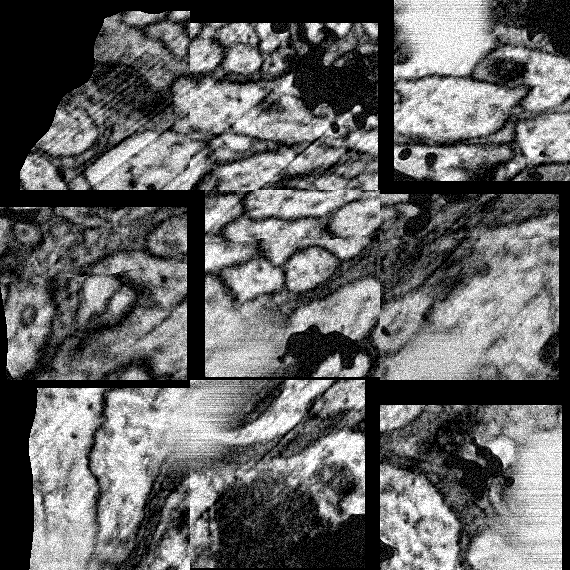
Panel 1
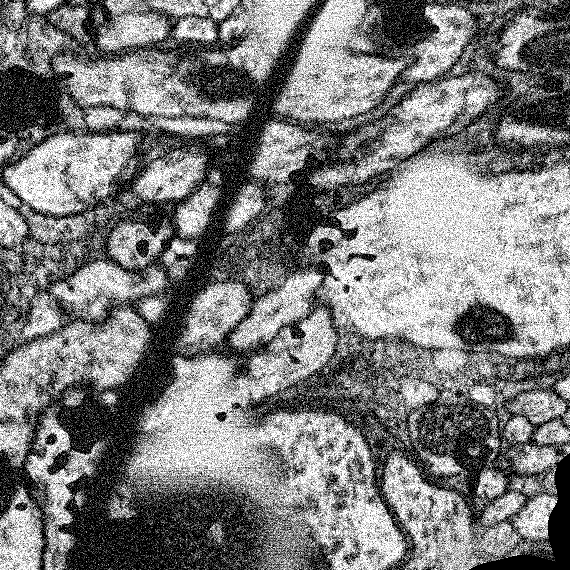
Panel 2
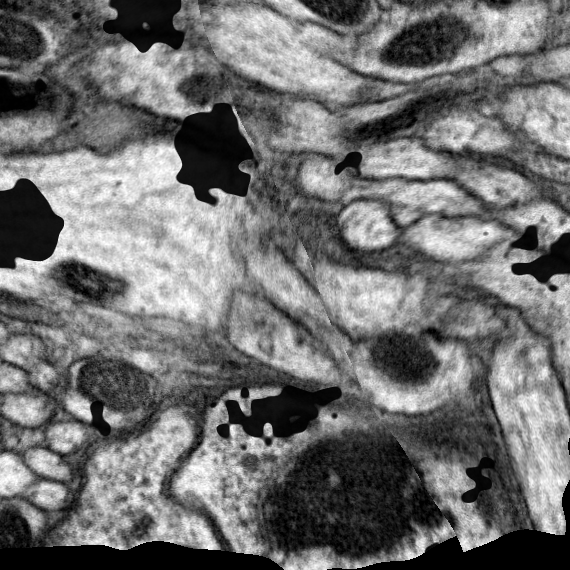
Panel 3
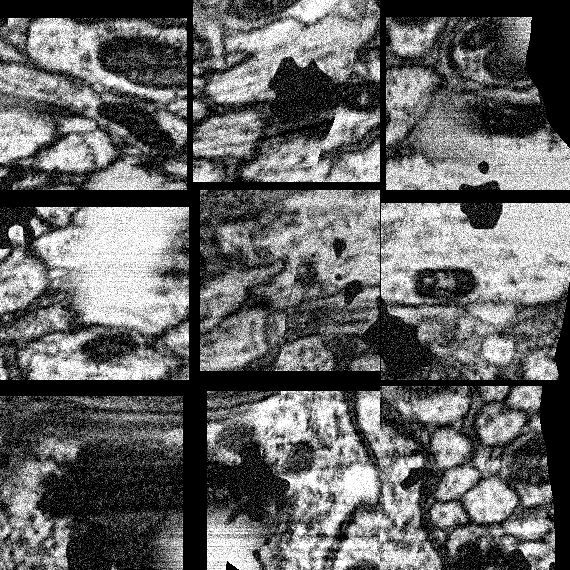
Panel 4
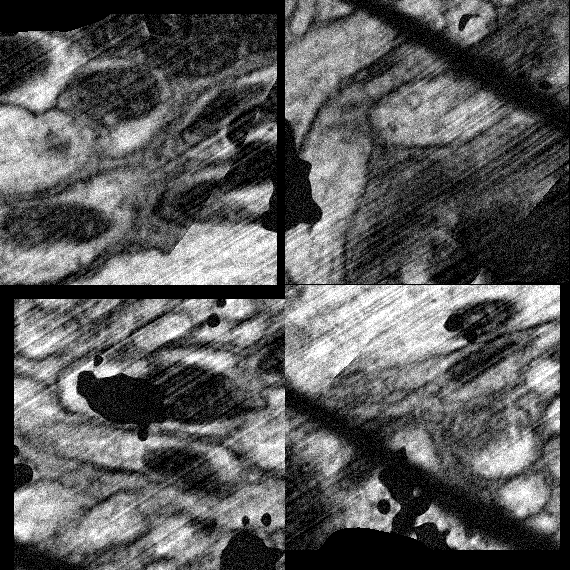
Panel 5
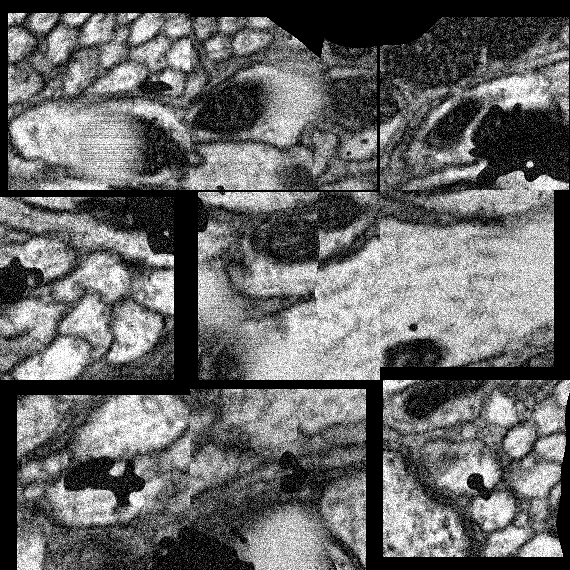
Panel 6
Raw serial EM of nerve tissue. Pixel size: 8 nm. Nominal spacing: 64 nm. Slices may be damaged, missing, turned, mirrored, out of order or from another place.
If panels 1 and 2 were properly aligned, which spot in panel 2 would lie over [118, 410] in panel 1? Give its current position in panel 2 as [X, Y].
[47, 427]

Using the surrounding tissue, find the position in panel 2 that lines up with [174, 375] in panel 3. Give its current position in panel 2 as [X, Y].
[394, 402]

